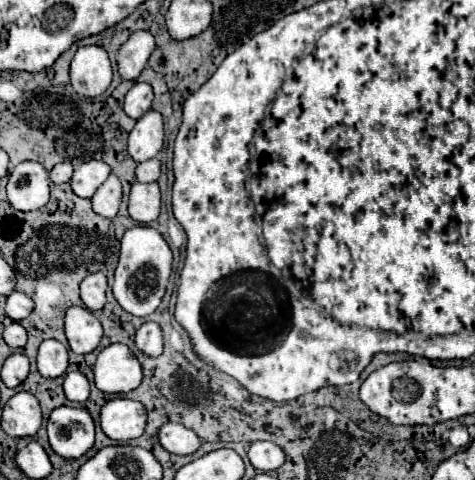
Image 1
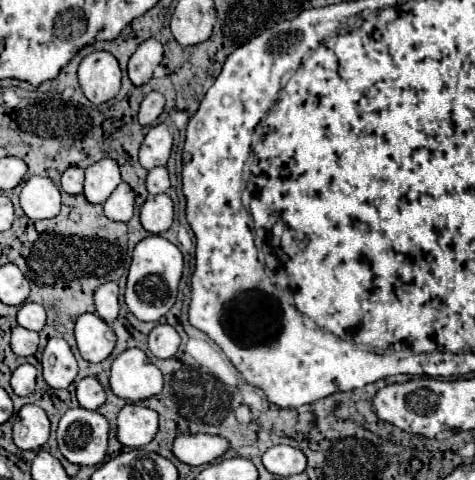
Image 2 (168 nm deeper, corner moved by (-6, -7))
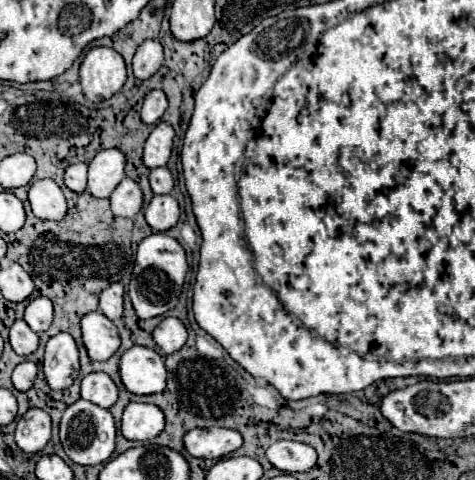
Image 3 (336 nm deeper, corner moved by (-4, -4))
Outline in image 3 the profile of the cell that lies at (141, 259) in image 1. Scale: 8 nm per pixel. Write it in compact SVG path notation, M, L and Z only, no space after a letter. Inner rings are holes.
M156 232L146 236L136 250L136 264L132 270L130 286L128 286L128 296L132 300L132 306L140 318L154 318L162 316L168 310L172 310L180 298L180 290L184 286L184 276L188 272L186 264L186 252L174 240L172 236L164 232Z

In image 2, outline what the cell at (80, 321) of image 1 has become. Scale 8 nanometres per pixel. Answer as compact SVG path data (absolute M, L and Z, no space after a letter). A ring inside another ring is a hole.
M94 313L80 315L80 319L76 321L74 333L76 333L80 355L90 363L104 361L116 345L116 335L112 327Z

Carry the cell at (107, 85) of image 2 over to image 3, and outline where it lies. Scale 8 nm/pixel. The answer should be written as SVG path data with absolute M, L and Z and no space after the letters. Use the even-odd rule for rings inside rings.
M92 48L80 64L80 84L88 100L100 102L114 96L126 82L126 64L112 48Z

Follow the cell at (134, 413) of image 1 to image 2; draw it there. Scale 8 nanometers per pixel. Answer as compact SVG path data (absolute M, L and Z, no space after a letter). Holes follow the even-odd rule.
M124 405L118 413L118 441L132 449L148 445L158 433L156 411L142 405Z

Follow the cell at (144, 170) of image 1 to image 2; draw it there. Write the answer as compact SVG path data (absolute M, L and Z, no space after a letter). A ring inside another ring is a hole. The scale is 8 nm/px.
M154 167L154 169L150 169L148 177L146 177L146 187L148 187L150 195L166 193L168 187L170 187L170 177L168 177L166 167Z

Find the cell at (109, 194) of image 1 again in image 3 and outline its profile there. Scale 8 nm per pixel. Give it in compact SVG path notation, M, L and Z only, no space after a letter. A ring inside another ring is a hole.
M124 178L116 186L116 190L112 192L110 206L112 206L112 212L116 216L134 218L142 208L142 190L140 190L140 186L134 180Z

